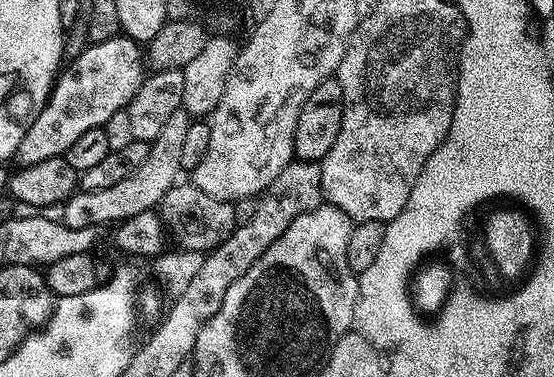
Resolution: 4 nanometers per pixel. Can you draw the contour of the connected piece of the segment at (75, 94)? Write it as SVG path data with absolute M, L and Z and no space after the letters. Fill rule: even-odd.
M120 33L114 39L87 45L78 56L71 58L65 64L64 70L54 80L54 86L44 109L38 114L36 121L32 121L28 133L24 133L24 141L20 141L16 156L17 162L27 167L36 165L36 161L48 161L48 157L65 156L66 151L72 149L74 142L84 133L88 133L88 129L103 127L108 117L112 117L112 113L126 110L132 97L136 97L142 80L147 74L148 63L144 58L143 48L125 34Z

